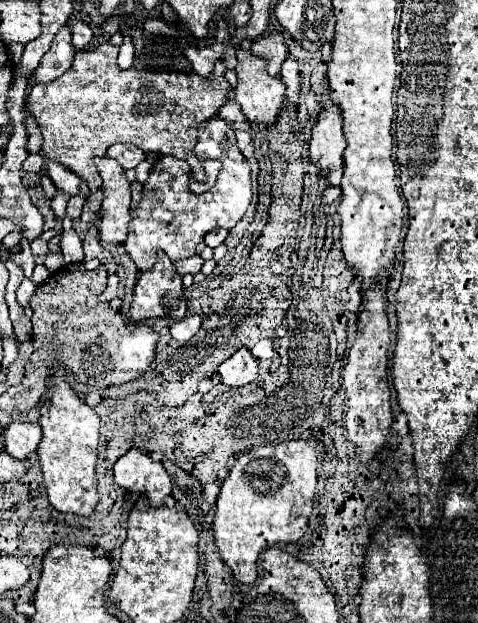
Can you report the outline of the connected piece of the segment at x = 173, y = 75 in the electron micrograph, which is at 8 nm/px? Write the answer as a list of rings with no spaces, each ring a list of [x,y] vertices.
[[[101,44],[95,50],[77,52],[73,66],[63,76],[49,84],[35,84],[31,88],[25,112],[37,122],[43,134],[39,154],[73,170],[87,182],[91,192],[101,186],[93,158],[105,156],[105,150],[115,142],[129,142],[145,152],[183,158],[189,162],[193,177],[198,182],[206,182],[206,173],[195,158],[193,148],[197,126],[213,118],[229,96],[231,86],[225,80],[225,62],[219,59],[209,76],[137,68],[119,70],[117,52],[119,48],[113,44]]]

